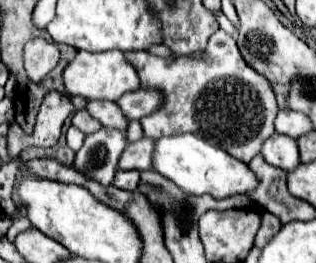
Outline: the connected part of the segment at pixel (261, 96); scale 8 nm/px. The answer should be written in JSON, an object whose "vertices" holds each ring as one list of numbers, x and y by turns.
{"vertices":[[221,29,211,35,205,53,207,59,203,61,193,57,157,57,147,51,125,53,141,77,141,87,155,87,167,97,165,107,141,119,145,137,161,139,167,135,193,133,209,139,211,145,225,149,243,163,249,163,261,153,265,139,275,133,273,121,277,117,277,101,271,83,241,59,235,39]]}

